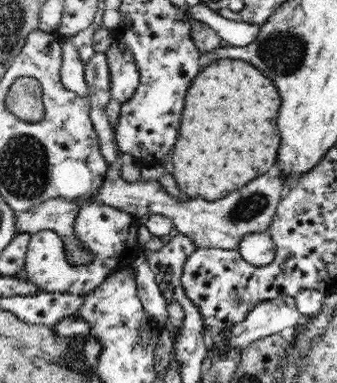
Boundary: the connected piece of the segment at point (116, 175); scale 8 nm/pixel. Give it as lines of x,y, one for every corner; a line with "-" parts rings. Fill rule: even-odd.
116,159
108,165
108,177
93,200
101,200
101,203
125,211
136,219
147,219
156,214
167,217
173,222
174,232
187,235
197,249
233,249
238,248
243,237
247,235
266,233
268,225
277,213
277,205
283,199
284,192
285,182
276,176
273,179
253,179
253,183
249,183
247,187
241,187
217,201
199,197
190,200
175,199
163,190
161,183
155,179
140,179
136,183
125,181
120,175
120,161

